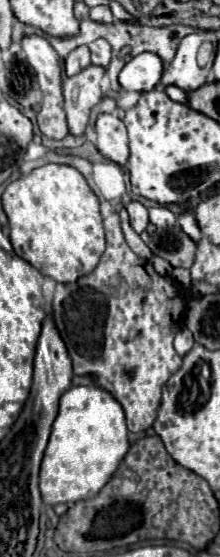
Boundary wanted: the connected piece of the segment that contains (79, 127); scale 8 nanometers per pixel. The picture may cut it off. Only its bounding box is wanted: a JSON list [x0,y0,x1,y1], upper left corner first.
[63,66,103,136]

